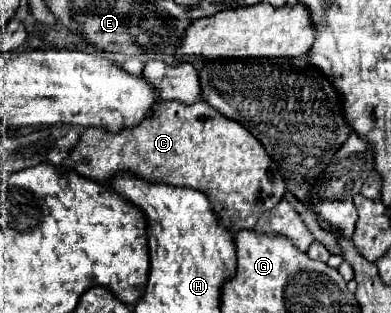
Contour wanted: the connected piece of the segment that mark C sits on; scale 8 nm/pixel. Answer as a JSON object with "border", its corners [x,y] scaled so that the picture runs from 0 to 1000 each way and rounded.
{"border":[[[407,323],[361,393],[284,425],[228,406],[197,470],[161,521],[176,540],[274,585],[294,546],[335,546],[376,578],[417,578],[519,610],[565,719],[591,744],[647,732],[657,700],[698,668],[729,617],[724,565],[688,508],[673,463],[596,380],[581,380],[529,323],[473,335],[463,323]]]}

